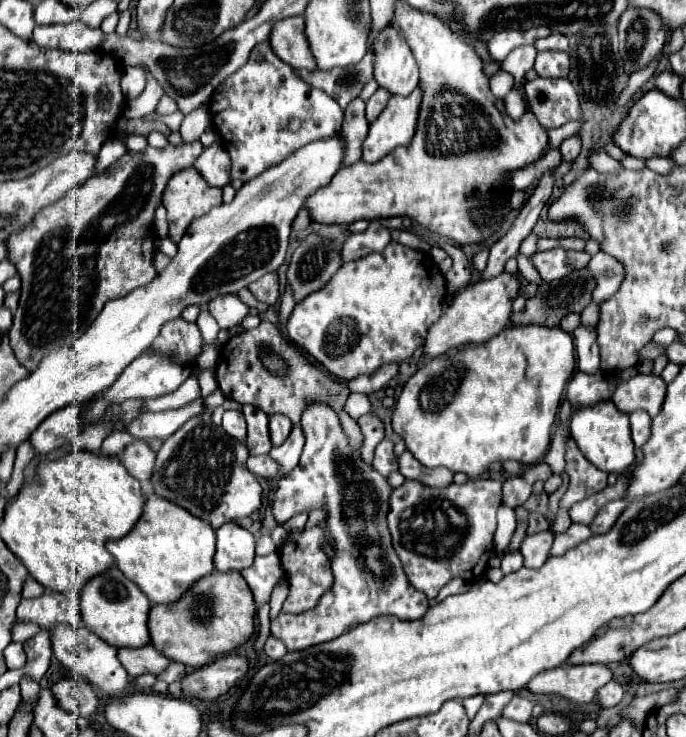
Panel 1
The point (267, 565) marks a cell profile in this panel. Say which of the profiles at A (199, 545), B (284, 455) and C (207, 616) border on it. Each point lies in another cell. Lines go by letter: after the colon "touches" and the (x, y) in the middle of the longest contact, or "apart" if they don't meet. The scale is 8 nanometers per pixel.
A: apart
B: apart
C: touches (249, 588)

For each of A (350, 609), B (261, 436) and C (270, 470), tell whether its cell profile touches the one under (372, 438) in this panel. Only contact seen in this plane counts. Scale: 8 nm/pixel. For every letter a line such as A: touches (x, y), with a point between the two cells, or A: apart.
A: touches (361, 455)
B: apart
C: apart

